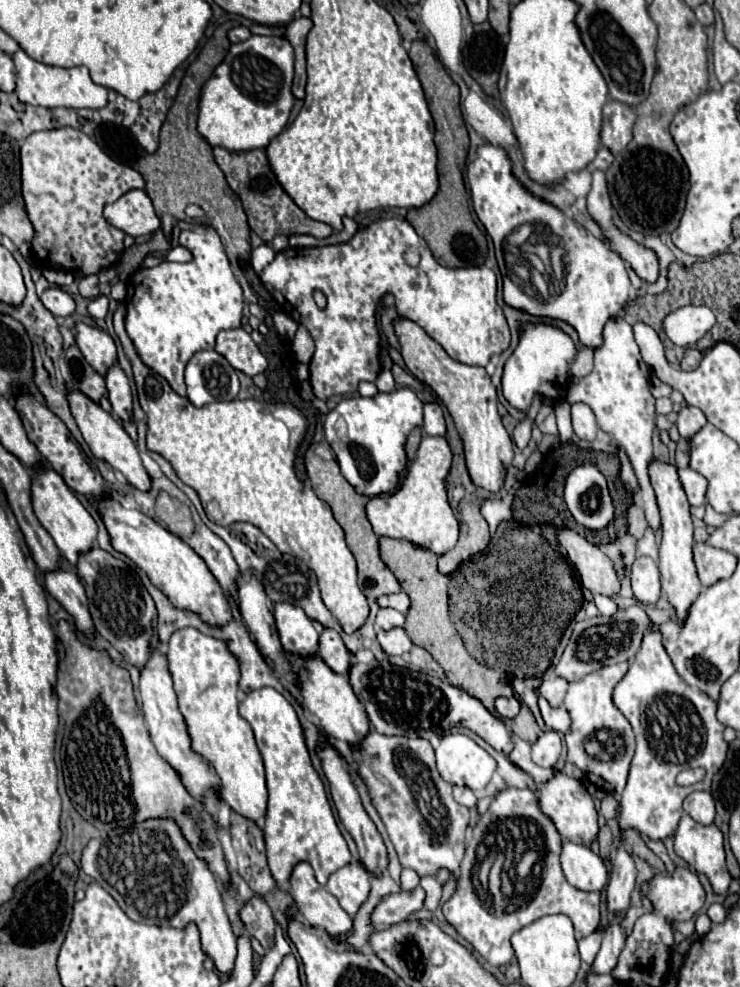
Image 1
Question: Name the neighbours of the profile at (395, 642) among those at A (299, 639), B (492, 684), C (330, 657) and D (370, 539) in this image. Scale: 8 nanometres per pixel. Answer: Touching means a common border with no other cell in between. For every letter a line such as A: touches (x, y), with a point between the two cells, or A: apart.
A: apart
B: touches (406, 633)
C: apart
D: apart

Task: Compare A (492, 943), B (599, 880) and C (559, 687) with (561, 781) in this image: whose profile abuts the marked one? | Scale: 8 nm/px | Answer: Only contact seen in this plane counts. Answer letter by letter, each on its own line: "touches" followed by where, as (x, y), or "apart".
A: touches (548, 817)
B: touches (576, 842)
C: apart

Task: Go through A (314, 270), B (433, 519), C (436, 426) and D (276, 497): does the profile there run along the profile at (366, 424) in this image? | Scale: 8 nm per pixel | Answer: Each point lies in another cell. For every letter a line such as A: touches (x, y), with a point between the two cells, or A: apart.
A: touches (348, 395)
B: touches (393, 489)
C: touches (422, 415)
D: apart

